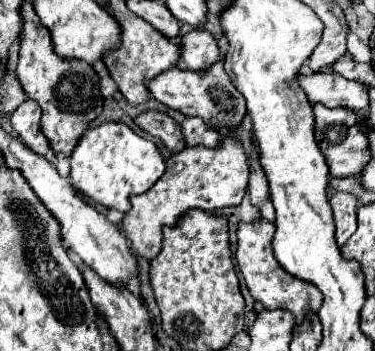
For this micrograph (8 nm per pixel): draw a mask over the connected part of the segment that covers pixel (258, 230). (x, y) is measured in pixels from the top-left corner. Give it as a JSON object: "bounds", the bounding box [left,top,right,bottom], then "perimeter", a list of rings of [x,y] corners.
{"bounds":[236,218,322,324],"perimeter":[[[260,218],[252,224],[240,224],[238,226],[238,250],[236,250],[236,262],[238,268],[246,280],[246,286],[254,300],[262,302],[264,308],[282,308],[290,310],[296,316],[296,322],[302,324],[308,312],[318,312],[322,306],[322,294],[306,282],[300,282],[298,278],[292,278],[288,272],[282,270],[278,264],[274,252],[272,252],[272,236],[276,232],[276,226],[268,222],[266,218]]]}

